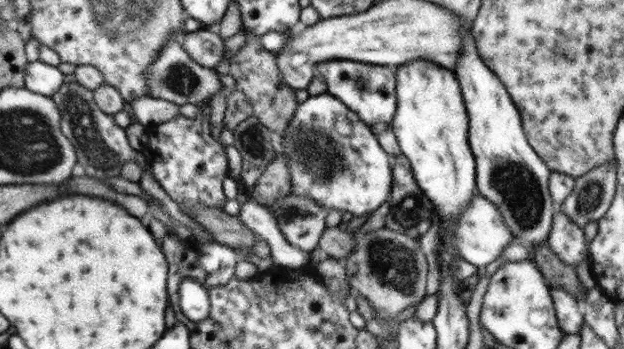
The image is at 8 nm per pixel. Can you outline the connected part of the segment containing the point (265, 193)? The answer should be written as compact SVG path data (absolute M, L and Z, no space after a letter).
M276 154L275 159L252 187L254 202L261 205L271 204L291 192L291 176L286 162L288 160L284 154Z

